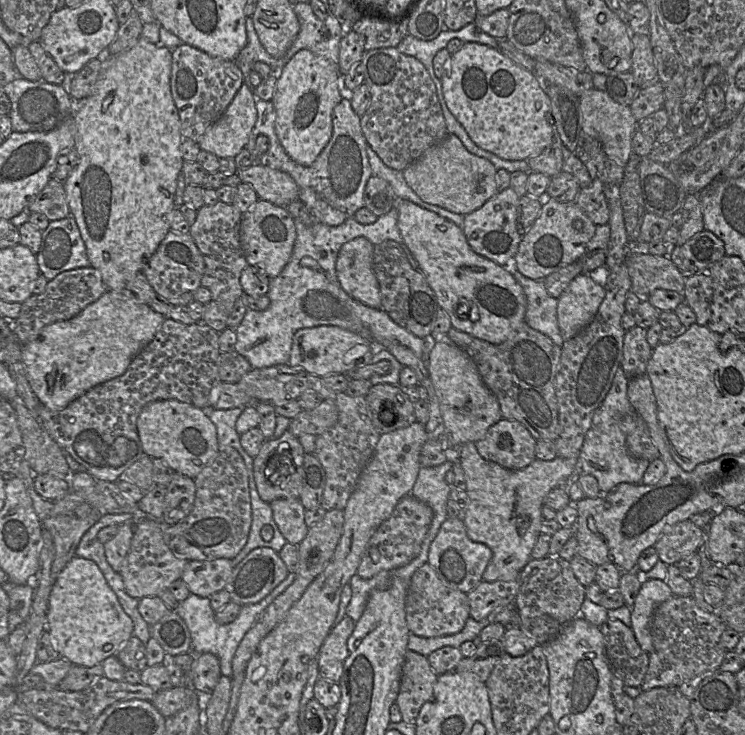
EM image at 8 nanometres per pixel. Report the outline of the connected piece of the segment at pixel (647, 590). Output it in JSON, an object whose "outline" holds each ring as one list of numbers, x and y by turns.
{"outline":[[648,579,641,584,631,608,631,629,642,650,652,650,650,623,656,608,674,595,668,585,658,579]]}

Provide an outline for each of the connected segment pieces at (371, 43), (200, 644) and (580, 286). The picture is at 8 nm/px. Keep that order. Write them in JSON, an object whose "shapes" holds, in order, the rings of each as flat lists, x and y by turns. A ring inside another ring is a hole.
{"shapes":[[[359,18,353,24,352,30,362,38,364,51,397,47,400,41,408,34,407,22,398,25,369,18]],[[289,572,286,579,276,586,265,598,255,604,242,605,238,617,231,623,220,625,215,620,215,612,211,608,210,599,190,595,179,602,176,612,184,620,191,636,191,652,194,655,211,653,218,657,221,675,231,677,232,659,237,647,245,634,254,625,261,613,280,594,282,594,295,580,295,573]],[[581,273,569,283,557,299,557,321,564,340,573,338,593,320,604,297,604,287,587,274]]]}

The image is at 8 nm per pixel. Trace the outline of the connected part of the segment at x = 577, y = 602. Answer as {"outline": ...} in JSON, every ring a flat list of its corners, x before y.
{"outline":[[558,556,531,559,520,572,514,604,520,618,533,618,547,614,562,625,579,615,585,599,585,587,575,577,570,563]]}

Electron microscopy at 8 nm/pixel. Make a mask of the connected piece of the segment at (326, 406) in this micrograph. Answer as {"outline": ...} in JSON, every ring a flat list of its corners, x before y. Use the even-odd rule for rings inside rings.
{"outline":[[324,399,312,410,301,410,289,424,289,430,297,438,303,434,321,435,338,421,339,413,336,404]]}

